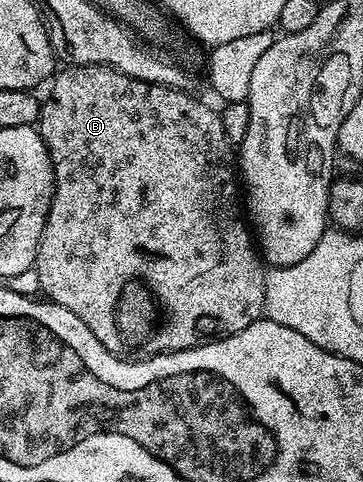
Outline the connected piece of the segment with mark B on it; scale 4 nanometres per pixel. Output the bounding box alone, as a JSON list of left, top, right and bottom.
[34,64,266,360]

